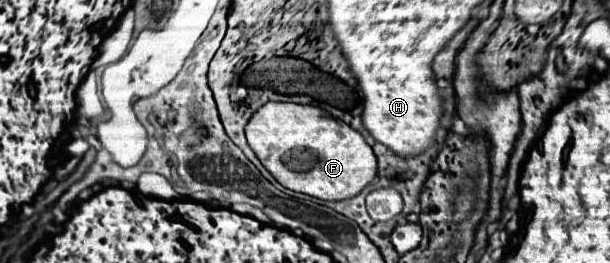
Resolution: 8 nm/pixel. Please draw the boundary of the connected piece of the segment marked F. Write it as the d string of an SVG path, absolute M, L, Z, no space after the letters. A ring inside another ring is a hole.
M270 101L248 121L246 139L282 187L310 197L324 201L350 199L376 177L376 155L364 137L316 105Z

